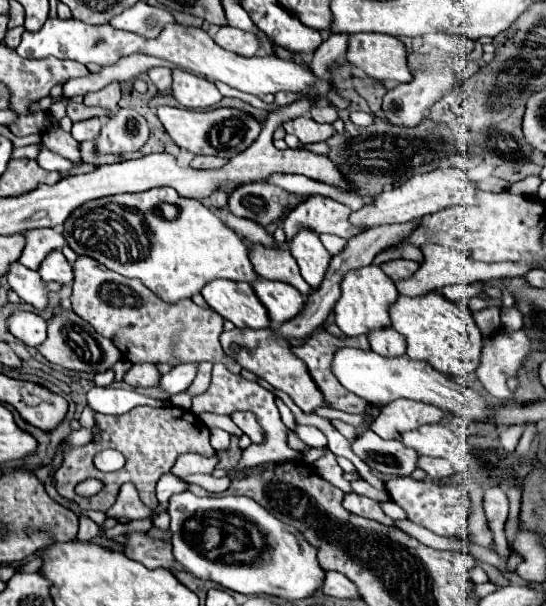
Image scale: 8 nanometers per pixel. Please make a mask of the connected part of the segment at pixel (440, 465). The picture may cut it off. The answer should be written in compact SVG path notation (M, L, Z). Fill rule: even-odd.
M419 457L417 467L423 469L431 479L443 479L453 473L451 465L445 459L435 459L435 457Z

